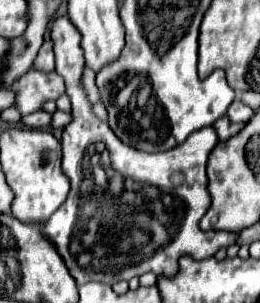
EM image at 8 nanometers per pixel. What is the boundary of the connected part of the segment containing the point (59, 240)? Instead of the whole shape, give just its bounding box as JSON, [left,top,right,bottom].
[45,16,237,286]

